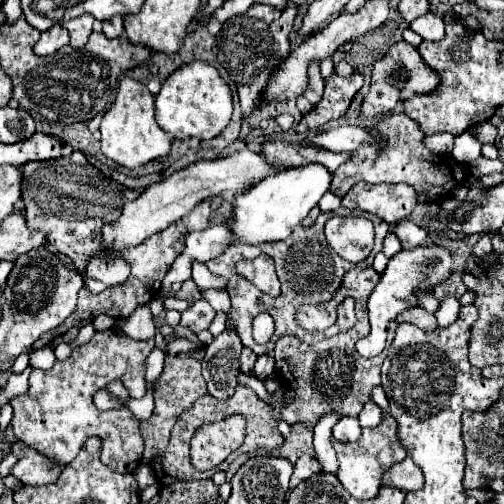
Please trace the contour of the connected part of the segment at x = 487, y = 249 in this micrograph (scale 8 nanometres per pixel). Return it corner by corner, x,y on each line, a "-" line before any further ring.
488,232
481,234
479,240
473,248
473,254
477,257
484,257
492,251
491,240
494,233

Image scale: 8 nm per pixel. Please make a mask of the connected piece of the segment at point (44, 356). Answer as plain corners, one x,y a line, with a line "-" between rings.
51,346
37,348
29,356
31,356
31,366
33,368
41,368
41,370
49,370
55,364
55,360
57,360
55,358
55,350

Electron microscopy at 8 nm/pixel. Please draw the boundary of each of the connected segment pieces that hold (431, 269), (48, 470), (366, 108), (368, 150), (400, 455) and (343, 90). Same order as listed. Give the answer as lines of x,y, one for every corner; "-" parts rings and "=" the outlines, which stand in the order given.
417,246
417,248
411,248
411,250
401,250
399,254
395,254
385,272
381,274
381,280
379,284
375,286
375,290
371,292
369,296
369,322
371,322
371,332
367,338
359,340
357,342
357,352
365,358
371,358
377,356
385,349
385,338
387,338
387,324
399,314
403,312
405,308
409,306
415,306
417,300
413,296
413,290
415,288
431,288
431,286
437,286
441,284
443,280
449,278
449,272
451,272
451,264
453,264
453,258
451,258
451,252
443,246
=
13,442
11,444
11,454
17,456
17,464
13,466
11,474
29,486
45,486
57,480
61,474
61,466
53,464
49,458
41,456
37,450
25,446
23,442
=
399,40
389,48
389,52
381,60
375,62
373,74
371,74
371,86
369,86
367,96
361,102
359,116
367,118
367,120
379,120
381,116
397,110
401,106
401,102
409,100
417,94
429,94
439,84
441,84
441,76
437,72
433,72
431,66
425,64
421,54
417,52
417,48
407,44
405,40
=
393,112
383,120
379,120
373,128
381,132
381,140
377,144
363,144
353,152
353,160
341,164
333,172
333,184
331,184
333,194
345,196
349,188
357,182
369,182
369,184
405,182
405,184
411,184
417,192
425,192
429,202
437,202
439,198
449,196
451,190
465,180
469,170
463,164
459,164
451,154
429,152
421,144
425,134
421,132
419,124
407,114
=
389,412
383,414
383,420
375,428
363,428
363,434
355,442
339,442
331,438
331,446
337,452
339,460
339,470
337,478
339,482
349,490
349,494
357,500
369,500
379,494
381,488
381,478
383,474
397,462
401,462
407,456
407,448
401,444
397,436
397,422
=
353,72
349,78
331,74
325,80
325,92
321,102
301,118
301,122
297,124
297,132
317,130
329,120
335,120
341,114
345,114
353,96
361,90
361,86
363,86
363,76
359,72

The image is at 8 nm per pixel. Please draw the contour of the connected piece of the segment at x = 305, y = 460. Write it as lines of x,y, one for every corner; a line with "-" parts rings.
303,454
295,466
293,466
293,476
291,476
291,488
295,488
301,480
309,478
311,474
317,474
321,472
321,464
315,456
309,456
309,454

